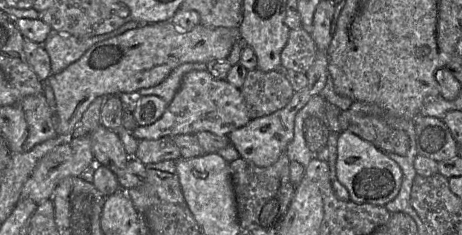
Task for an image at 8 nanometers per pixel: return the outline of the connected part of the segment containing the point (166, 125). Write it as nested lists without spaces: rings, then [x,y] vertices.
[[[191,71],[184,75],[181,86],[164,113],[149,125],[138,125],[131,132],[138,140],[210,132],[227,135],[251,120],[239,88],[220,80],[208,71]]]

